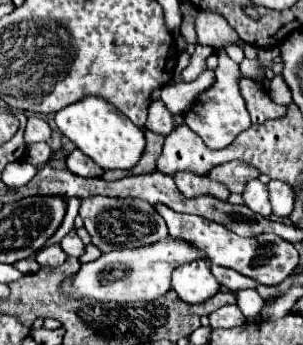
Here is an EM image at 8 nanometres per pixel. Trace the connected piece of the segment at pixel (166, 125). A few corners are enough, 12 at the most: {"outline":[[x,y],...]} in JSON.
{"outline":[[153,101],[145,129],[167,135],[173,131],[173,115],[163,101]]}

